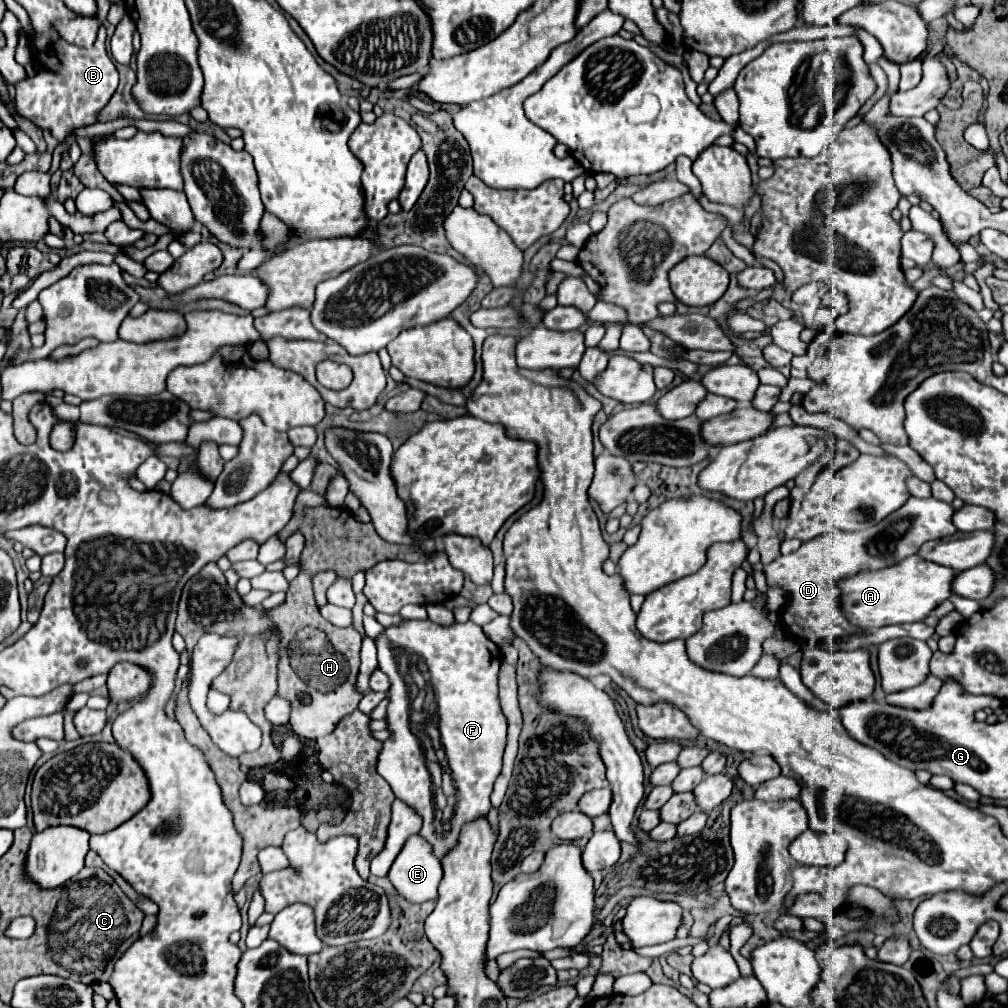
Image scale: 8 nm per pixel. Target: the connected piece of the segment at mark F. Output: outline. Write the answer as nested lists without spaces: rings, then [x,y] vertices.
[[[406,620],[404,624],[396,626],[396,628],[386,628],[384,634],[376,640],[378,646],[378,666],[380,670],[390,678],[390,690],[388,690],[388,730],[390,730],[390,738],[382,742],[382,750],[378,754],[378,774],[390,784],[392,792],[396,794],[396,798],[400,798],[402,802],[406,802],[408,806],[412,806],[424,820],[424,826],[420,830],[420,834],[434,846],[434,854],[438,858],[442,858],[458,840],[460,834],[460,826],[468,820],[478,818],[480,814],[488,814],[490,810],[490,794],[492,794],[492,786],[494,780],[498,778],[500,770],[502,770],[502,754],[506,748],[506,734],[508,734],[508,720],[502,714],[500,708],[500,698],[498,698],[498,670],[502,664],[502,656],[500,656],[500,648],[484,636],[482,628],[476,626],[474,622],[466,622],[466,624],[454,624],[450,628],[438,626],[430,620]]]

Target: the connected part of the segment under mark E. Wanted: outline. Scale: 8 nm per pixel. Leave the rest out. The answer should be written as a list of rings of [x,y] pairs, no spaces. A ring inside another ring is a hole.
[[[412,834],[396,856],[388,878],[410,902],[436,900],[436,888],[442,880],[442,866],[432,850],[428,850],[428,842],[424,842],[420,834]]]

